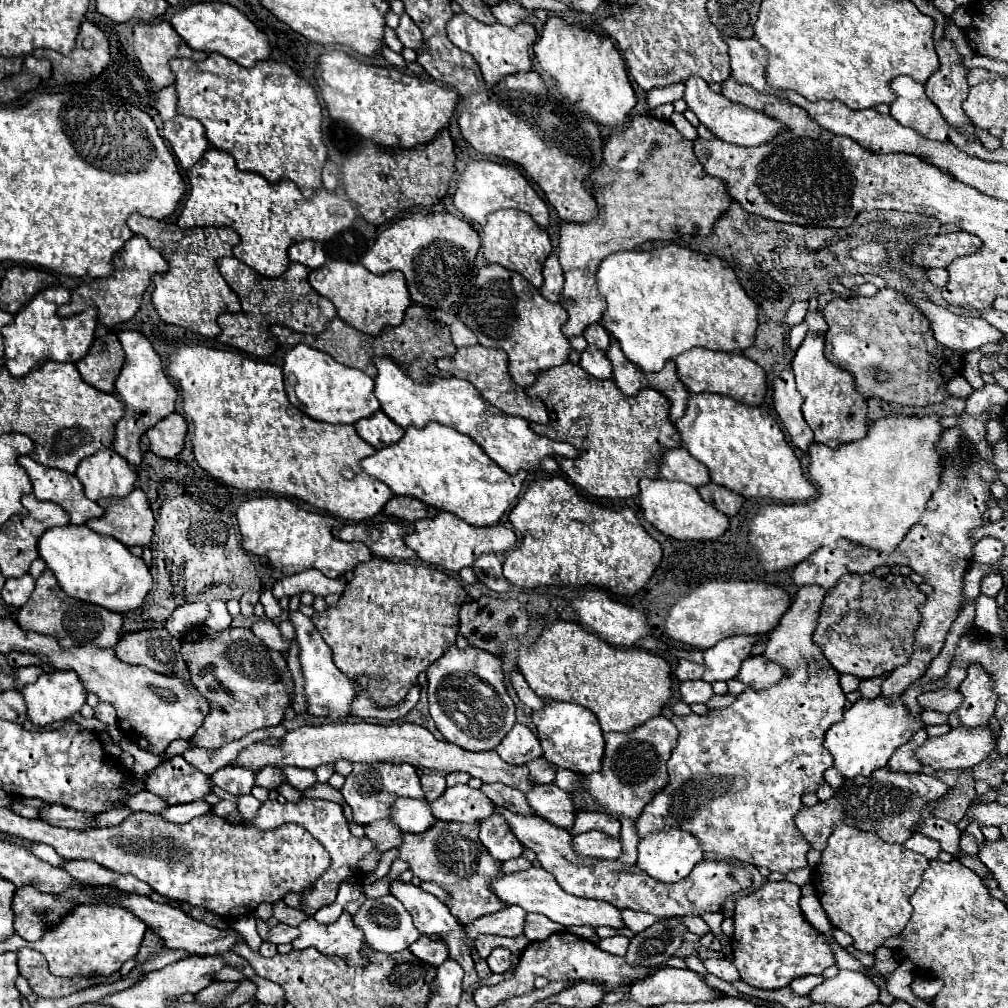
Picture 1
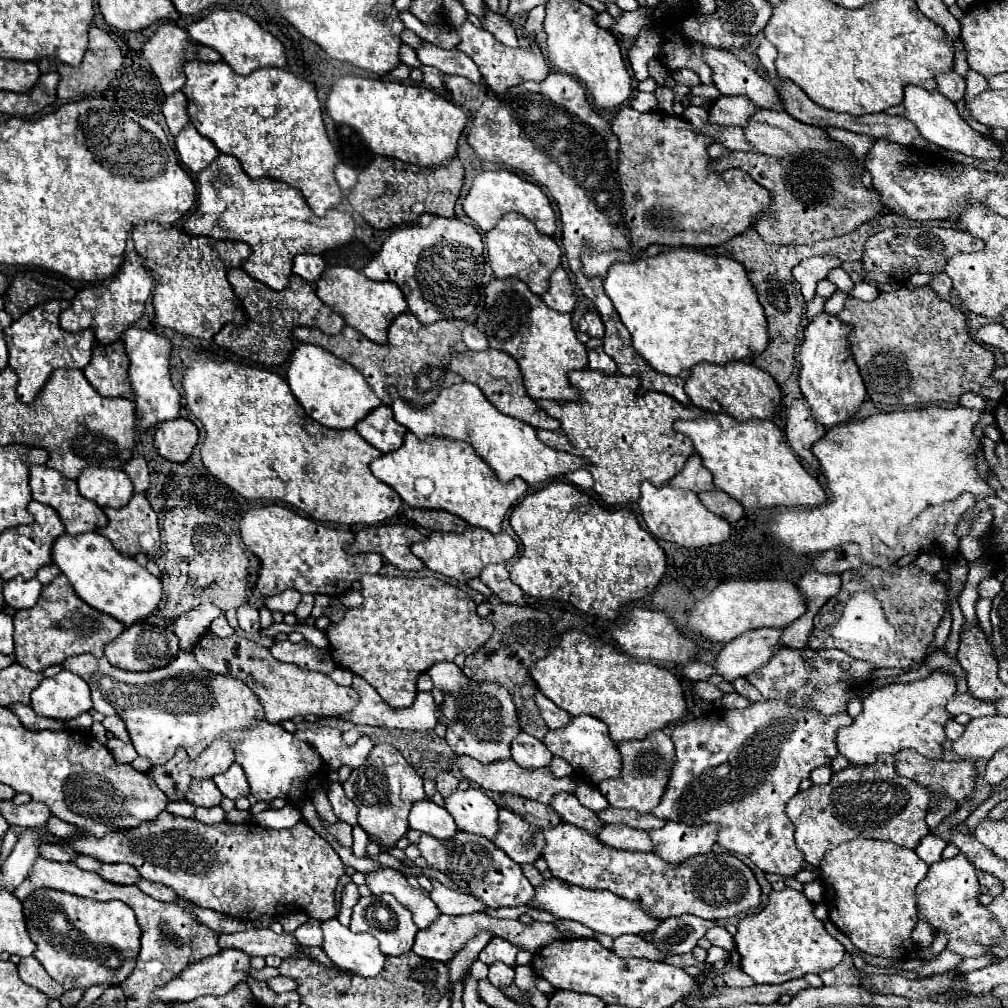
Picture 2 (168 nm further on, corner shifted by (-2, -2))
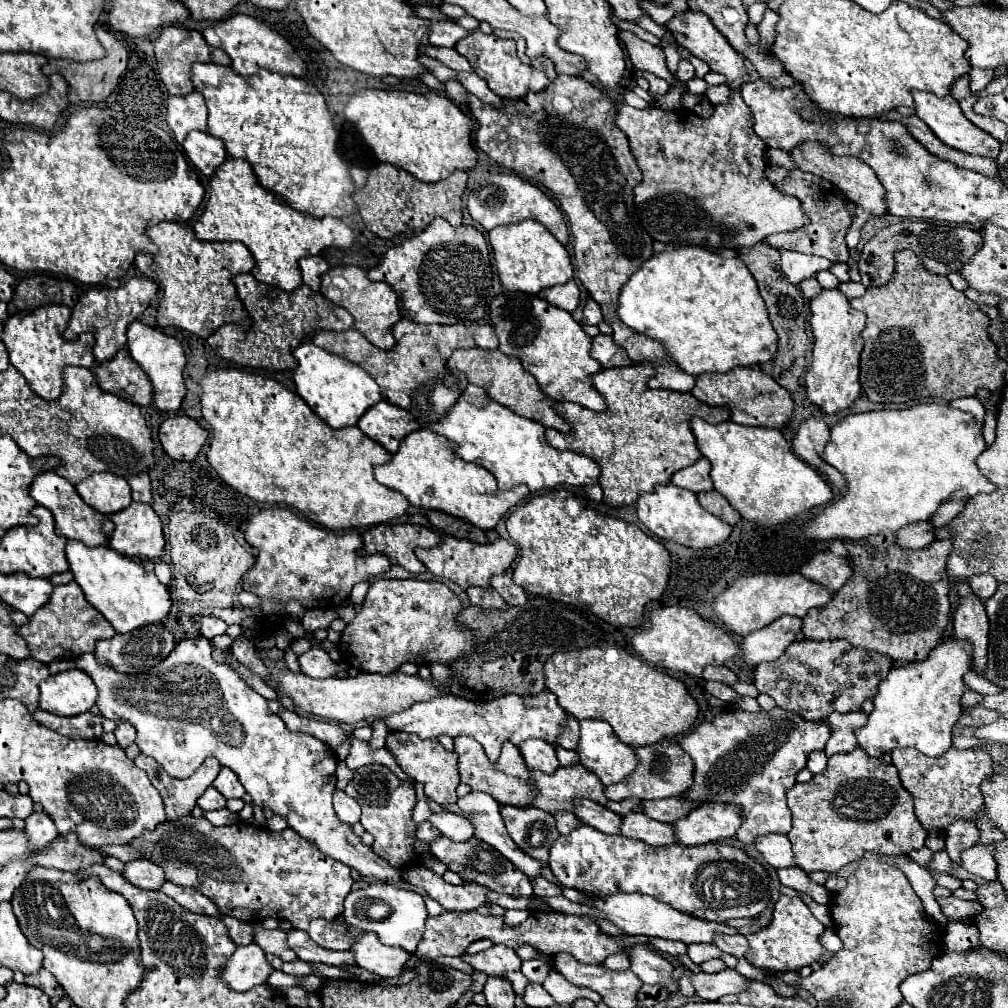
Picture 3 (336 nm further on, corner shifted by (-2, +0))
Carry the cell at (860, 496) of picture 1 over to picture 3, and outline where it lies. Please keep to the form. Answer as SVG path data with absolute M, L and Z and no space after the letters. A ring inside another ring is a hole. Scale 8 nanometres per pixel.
M918 404L918 406L912 406L908 410L878 410L878 412L862 412L862 414L850 414L846 418L842 418L834 428L830 428L830 440L822 452L822 460L828 462L830 466L834 466L846 480L846 492L840 500L832 502L830 506L826 506L816 518L808 520L804 526L802 526L802 532L806 534L806 538L810 540L852 540L852 542L858 542L858 540L866 540L870 536L876 536L880 534L882 530L900 530L902 526L908 526L912 522L920 522L920 520L930 520L930 516L938 510L938 506L946 500L950 500L952 496L958 496L964 492L964 496L976 496L980 492L994 492L996 486L980 472L980 468L976 466L976 458L982 454L982 450L986 448L984 444L984 438L982 438L982 430L978 426L978 422L974 420L972 414L968 412L962 412L962 410L956 410L952 408L950 404Z

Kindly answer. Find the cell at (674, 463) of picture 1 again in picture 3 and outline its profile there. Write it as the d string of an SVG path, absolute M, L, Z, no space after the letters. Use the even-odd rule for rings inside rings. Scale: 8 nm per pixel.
M700 458L696 464L682 468L680 472L676 472L672 476L672 484L686 488L694 494L712 490L714 486L712 486L712 480L710 480L710 462L706 458Z

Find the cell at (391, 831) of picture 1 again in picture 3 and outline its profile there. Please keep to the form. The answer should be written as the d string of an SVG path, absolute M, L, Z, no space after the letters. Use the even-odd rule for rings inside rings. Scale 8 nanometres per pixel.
M422 822L420 826L418 826L418 830L416 830L416 838L420 840L420 842L428 842L428 840L434 840L434 838L438 838L440 836L440 832L434 828L434 826L430 826L430 822Z

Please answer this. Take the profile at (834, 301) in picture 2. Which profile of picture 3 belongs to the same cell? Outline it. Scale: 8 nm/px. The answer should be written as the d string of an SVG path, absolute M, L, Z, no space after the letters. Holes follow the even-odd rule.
M844 282L844 284L838 286L838 290L840 290L848 300L858 298L858 296L862 296L862 294L866 292L866 288L864 288L862 284L858 284L858 282Z

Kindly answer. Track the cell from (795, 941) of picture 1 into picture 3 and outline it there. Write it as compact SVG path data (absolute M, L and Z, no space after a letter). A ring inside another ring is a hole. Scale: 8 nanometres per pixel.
M780 896L774 904L772 920L766 928L746 934L748 954L746 960L768 972L798 972L804 966L812 966L828 956L828 950L822 946L820 936L824 934L824 924L820 924L810 908L798 896Z

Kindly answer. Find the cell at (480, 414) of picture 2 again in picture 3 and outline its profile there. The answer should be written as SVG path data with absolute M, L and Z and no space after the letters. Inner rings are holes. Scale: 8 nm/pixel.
M474 384L466 386L444 418L430 422L426 428L456 444L454 452L462 460L490 470L496 476L500 490L510 490L516 484L526 484L530 492L556 486L586 486L596 484L600 476L600 466L596 460L578 452L562 452L552 448L546 442L544 426L514 414L506 406L494 402L482 388Z

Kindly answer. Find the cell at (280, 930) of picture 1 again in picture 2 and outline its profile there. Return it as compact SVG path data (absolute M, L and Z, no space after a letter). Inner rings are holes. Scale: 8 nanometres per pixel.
M308 920L306 924L302 924L296 932L294 932L296 940L300 940L302 946L316 946L322 948L324 938L322 938L322 930L320 930L320 922L318 920Z

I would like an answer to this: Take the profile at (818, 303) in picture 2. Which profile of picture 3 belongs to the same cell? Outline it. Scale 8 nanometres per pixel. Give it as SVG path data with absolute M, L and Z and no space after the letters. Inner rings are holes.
M812 278L812 280L804 280L804 282L800 284L800 290L804 292L804 296L806 296L806 298L814 298L814 296L822 290L822 286L818 284L818 280L816 280L816 278Z

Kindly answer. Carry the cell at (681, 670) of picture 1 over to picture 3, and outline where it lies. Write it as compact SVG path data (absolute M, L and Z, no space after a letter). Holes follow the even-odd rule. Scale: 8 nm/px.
M706 666L706 668L704 668L704 680L718 680L718 682L722 682L722 684L732 686L738 678L736 678L736 674L734 674L730 668L726 668L726 666Z

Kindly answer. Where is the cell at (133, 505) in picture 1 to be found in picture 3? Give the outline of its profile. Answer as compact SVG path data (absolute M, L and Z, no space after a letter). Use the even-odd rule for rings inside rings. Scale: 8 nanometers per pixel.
M132 502L128 508L110 516L114 532L108 538L108 546L130 558L154 560L162 556L164 534L158 514L150 504Z

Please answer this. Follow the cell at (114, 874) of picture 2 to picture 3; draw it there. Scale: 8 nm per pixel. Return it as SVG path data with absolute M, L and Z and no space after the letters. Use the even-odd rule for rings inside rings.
M146 858L124 862L122 876L128 882L132 882L134 886L144 888L144 890L158 890L166 882L164 872L160 870L160 866L156 866L154 862L146 860Z

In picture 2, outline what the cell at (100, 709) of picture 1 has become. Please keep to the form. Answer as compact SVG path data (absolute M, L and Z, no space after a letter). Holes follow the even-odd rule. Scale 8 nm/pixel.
M106 716L102 724L104 724L104 728L106 728L108 732L114 734L114 738L118 738L118 740L122 740L122 742L126 742L126 744L130 742L128 728L126 728L126 724L122 722L120 716Z

